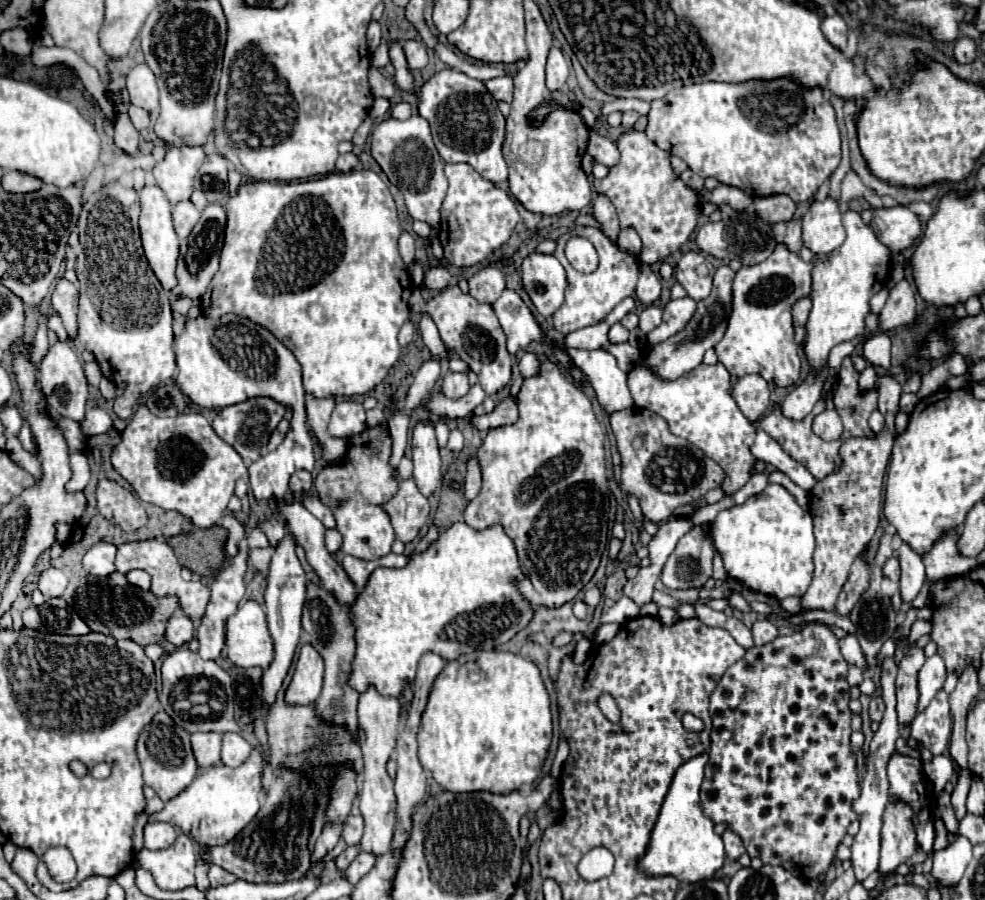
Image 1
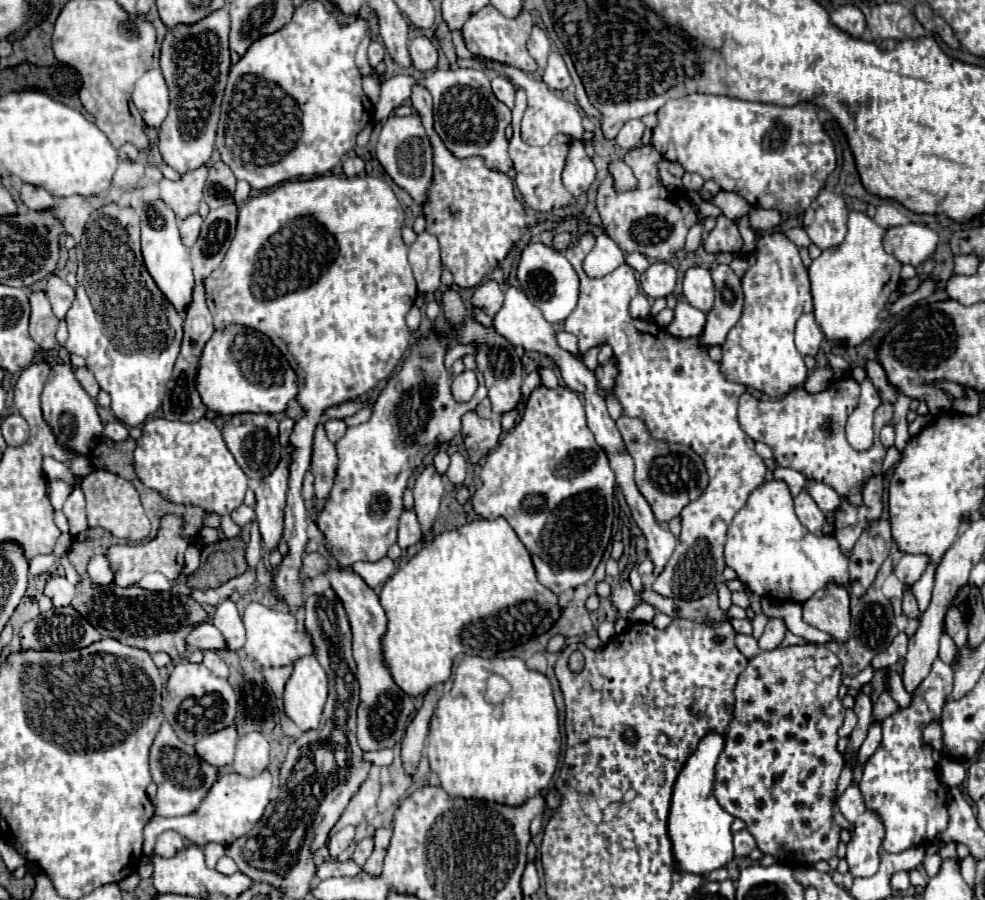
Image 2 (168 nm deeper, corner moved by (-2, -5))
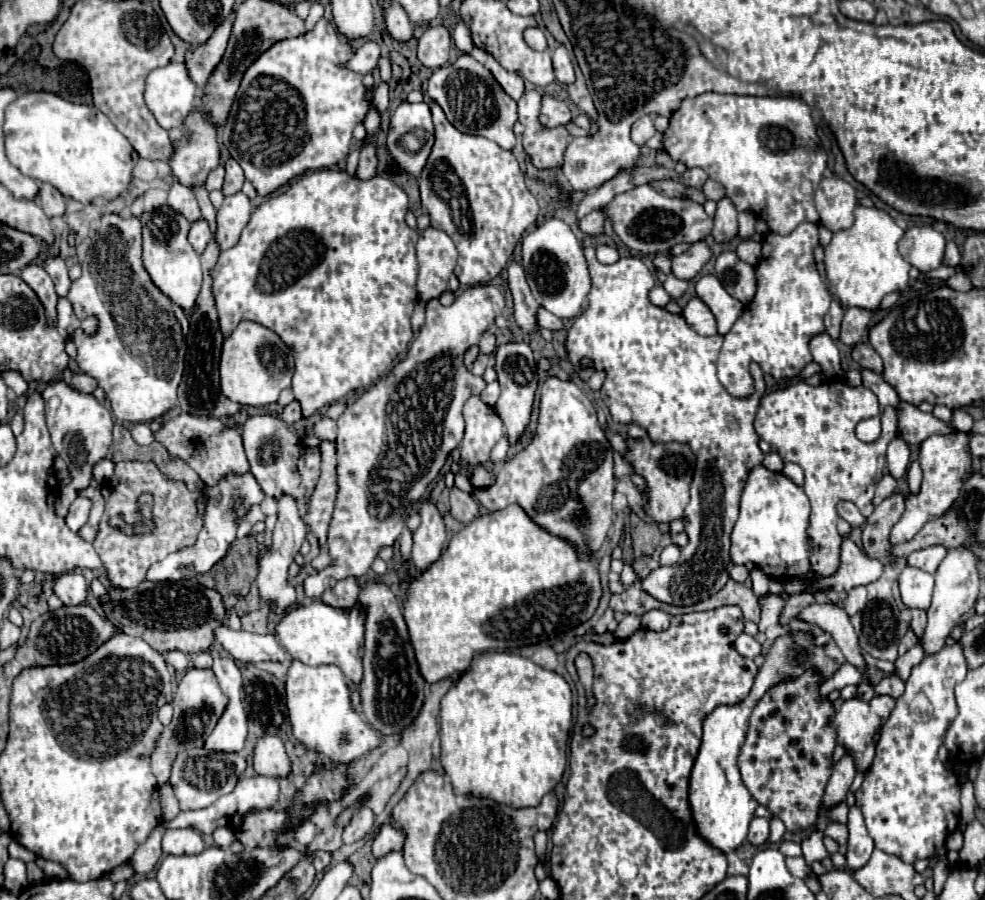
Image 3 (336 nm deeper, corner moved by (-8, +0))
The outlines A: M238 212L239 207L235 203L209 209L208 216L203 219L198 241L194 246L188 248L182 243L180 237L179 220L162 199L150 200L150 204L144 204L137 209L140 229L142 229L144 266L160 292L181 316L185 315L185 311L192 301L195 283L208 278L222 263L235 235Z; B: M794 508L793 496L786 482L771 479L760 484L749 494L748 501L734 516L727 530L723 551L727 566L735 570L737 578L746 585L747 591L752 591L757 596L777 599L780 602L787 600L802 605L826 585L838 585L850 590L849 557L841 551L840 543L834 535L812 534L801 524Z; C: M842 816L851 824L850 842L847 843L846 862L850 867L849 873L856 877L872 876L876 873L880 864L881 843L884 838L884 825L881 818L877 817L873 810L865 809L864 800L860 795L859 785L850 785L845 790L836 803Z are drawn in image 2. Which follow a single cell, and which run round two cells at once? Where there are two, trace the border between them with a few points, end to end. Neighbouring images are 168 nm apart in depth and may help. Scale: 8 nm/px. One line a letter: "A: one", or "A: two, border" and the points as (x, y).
A: two, border (189, 248), (192, 272), (196, 281)
B: one
C: one

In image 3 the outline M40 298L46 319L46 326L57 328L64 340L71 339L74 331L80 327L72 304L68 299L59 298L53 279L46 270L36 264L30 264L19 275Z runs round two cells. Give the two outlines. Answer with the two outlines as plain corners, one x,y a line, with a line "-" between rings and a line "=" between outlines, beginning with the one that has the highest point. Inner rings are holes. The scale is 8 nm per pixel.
30,264
19,275
40,298
46,319
46,326
57,328
57,303
59,297
56,294
53,279
46,270
36,264
=
59,298
57,303
57,330
64,340
71,339
74,331
80,327
72,304
68,299

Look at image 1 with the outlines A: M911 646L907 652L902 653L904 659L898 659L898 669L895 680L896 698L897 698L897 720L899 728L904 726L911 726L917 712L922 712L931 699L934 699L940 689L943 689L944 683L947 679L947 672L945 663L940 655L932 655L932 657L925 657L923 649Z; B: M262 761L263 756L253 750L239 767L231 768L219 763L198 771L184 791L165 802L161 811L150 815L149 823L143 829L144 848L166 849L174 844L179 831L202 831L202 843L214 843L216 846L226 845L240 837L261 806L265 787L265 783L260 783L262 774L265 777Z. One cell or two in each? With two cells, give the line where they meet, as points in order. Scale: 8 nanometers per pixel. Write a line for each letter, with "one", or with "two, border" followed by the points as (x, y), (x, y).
A: two, border (927, 657), (916, 675), (918, 686), (917, 711)
B: two, border (149, 822), (169, 822), (178, 831)

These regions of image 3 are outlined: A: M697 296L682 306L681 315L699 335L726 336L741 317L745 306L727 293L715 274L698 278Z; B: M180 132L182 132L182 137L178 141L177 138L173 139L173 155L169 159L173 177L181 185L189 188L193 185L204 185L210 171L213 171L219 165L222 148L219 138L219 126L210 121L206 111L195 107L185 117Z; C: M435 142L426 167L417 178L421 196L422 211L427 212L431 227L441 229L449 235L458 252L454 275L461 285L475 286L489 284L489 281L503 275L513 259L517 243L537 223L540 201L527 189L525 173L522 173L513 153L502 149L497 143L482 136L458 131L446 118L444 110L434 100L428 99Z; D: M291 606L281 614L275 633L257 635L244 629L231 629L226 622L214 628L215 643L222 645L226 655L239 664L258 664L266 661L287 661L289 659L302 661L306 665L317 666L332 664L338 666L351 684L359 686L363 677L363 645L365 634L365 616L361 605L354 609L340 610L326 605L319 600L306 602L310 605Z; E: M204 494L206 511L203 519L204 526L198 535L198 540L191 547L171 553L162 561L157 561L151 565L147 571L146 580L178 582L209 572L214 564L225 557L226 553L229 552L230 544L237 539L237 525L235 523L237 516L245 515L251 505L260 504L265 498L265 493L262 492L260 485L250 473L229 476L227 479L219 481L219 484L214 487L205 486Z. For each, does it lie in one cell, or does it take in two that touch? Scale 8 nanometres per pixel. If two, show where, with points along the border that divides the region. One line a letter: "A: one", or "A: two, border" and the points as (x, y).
A: two, border (696, 296), (708, 307), (713, 315), (717, 333)
B: one
C: one
D: two, border (273, 634), (281, 646), (290, 658)
E: one

